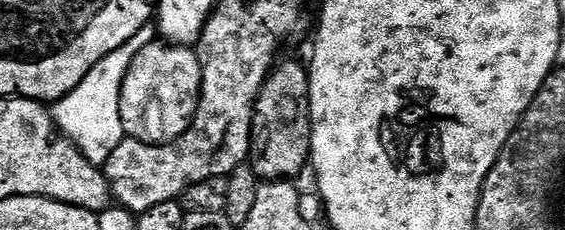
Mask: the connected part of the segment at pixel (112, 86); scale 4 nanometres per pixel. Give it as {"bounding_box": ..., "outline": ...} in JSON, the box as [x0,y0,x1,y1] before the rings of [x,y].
{"bounding_box":[51,36,146,167],"outline":[[[138,36],[126,46],[115,48],[115,52],[103,56],[103,60],[99,60],[99,64],[95,64],[95,68],[91,68],[91,72],[87,72],[87,76],[79,80],[77,87],[67,92],[67,96],[52,103],[51,113],[58,130],[76,144],[79,152],[87,156],[92,166],[104,167],[111,152],[115,152],[115,148],[119,148],[119,144],[127,136],[119,112],[121,89],[127,76],[127,68],[131,68],[131,60],[146,44],[146,39]]]}

